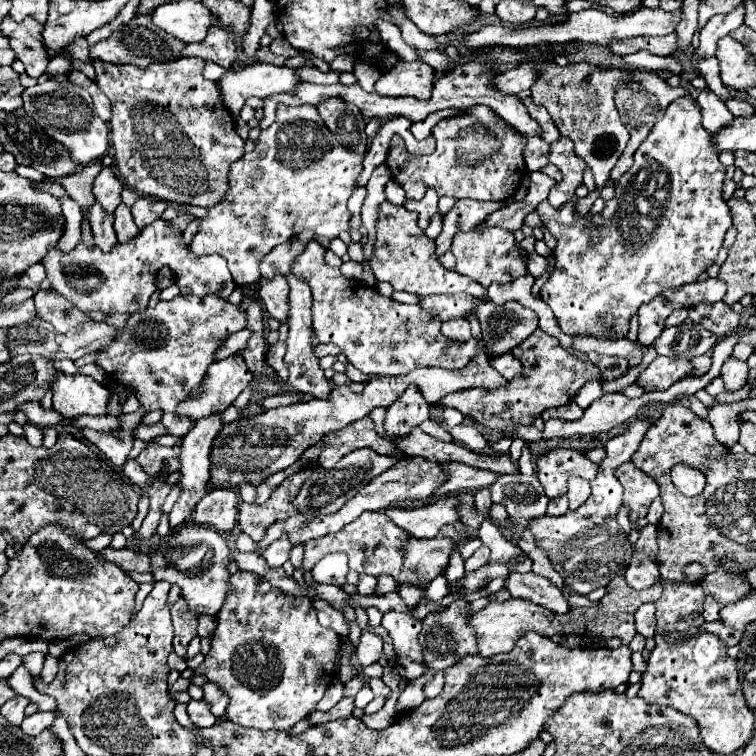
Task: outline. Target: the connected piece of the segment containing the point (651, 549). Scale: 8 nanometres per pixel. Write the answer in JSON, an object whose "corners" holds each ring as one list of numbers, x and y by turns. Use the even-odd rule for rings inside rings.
{"corners":[[646,524,644,528,640,528,640,538,636,542,636,548,646,550,652,558,656,556,658,544,656,544,656,526,654,524]]}

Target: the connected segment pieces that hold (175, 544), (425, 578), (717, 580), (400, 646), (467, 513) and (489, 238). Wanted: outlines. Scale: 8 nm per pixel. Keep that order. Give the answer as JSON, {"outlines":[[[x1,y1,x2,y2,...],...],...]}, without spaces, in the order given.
{"outlines":[[[184,526,176,534,162,540,150,554,150,558,154,580,178,584,182,588,184,598,196,614,218,614,228,596,230,548,216,530,202,526]],[[444,526,440,536,436,538,410,538,406,542,406,560,404,566,414,570,420,578,420,588,426,588,436,576,444,574,452,548,458,546,460,540,466,540,464,534,458,534,452,526]],[[718,566,718,570,708,574,700,586,706,594,714,596,722,606,738,602,752,590,750,582,746,580,746,572,732,574,732,572,726,572,726,566]],[[386,612,382,618,382,626,392,640,398,658,410,658,412,662,424,664,422,648,418,644,418,634,422,630,420,620,404,612]],[[462,492,462,494,458,494,458,498,462,502,462,510,460,510,462,522,466,522,468,526,478,528,482,524,482,520,486,520,486,516,482,516,482,514,476,512,476,508,474,508,474,494]],[[484,228,484,230,468,230,468,232,456,232,452,242,452,254,456,258,456,272,472,278,474,282,482,284,484,288,490,286,490,282,512,282,518,276,528,274,526,262,520,256,520,248,516,246,514,234,504,228]]]}

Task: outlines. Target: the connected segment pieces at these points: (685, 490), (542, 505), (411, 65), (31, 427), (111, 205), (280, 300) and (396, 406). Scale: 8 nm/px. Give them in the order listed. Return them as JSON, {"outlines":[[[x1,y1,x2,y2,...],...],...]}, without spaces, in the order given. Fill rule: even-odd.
{"outlines":[[[676,464,670,470,670,474,672,474,672,482,678,486,678,490,684,496,696,496,706,486,706,476,698,468,692,468,688,464]],[[502,474,498,476,496,484,492,484,492,488,488,490,490,490,492,502,506,506,510,522,516,532,522,532,528,520,534,520,536,516,546,514,548,496,544,496,544,490,540,488,540,482,536,476],[506,500,518,500,518,502,506,502]],[[400,60,392,70,384,72,378,82,374,84,374,90,382,96,414,96,428,100,434,84,434,70,432,66,414,60,406,62]],[[26,422,22,428,24,428,24,436,30,440,30,444,32,446,40,446,40,442,42,442,42,430,36,424,32,424,32,422]],[[104,166,100,174,94,180,92,194,96,196,96,202,102,204,102,208,110,214,114,214,116,206,122,202,120,200,120,190,122,190,122,180,116,176,112,166]],[[276,276,276,278,262,278,258,282,258,294,264,300,264,306,268,310,268,314,276,320,280,320,282,324,288,318,288,282,284,280,284,276]],[[406,388,404,394,398,396,398,400,388,408,386,412,386,436,398,438,406,436,412,428,420,426,426,418,430,418,430,406,420,396,418,388]]]}

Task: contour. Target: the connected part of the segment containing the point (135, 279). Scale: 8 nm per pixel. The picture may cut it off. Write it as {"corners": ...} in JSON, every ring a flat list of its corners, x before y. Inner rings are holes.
{"corners":[[162,218,142,228,132,240,118,242,110,252,102,252,98,246,86,246,82,240,72,252,62,252,58,244,52,244,40,264,44,266,52,288,84,314,142,312,156,292,156,274,163,266,170,266,177,274,175,284,183,295,228,298,236,290,228,266,220,256,196,256,190,246,182,244,182,232]]}

